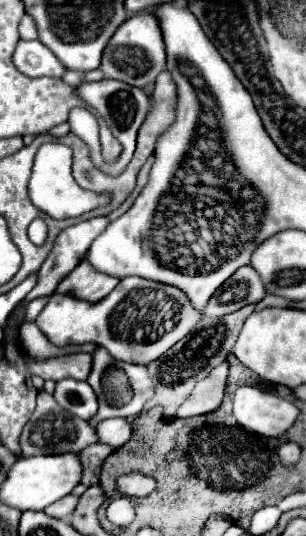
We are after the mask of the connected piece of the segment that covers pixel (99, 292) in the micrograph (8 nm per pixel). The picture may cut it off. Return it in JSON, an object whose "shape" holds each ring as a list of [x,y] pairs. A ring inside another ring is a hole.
{"shape":[[[84,258],[56,288],[58,294],[72,294],[80,300],[86,302],[98,302],[102,300],[106,294],[110,294],[114,290],[114,286],[120,280],[108,274],[100,274],[98,270],[94,270],[90,266],[90,262]]]}

